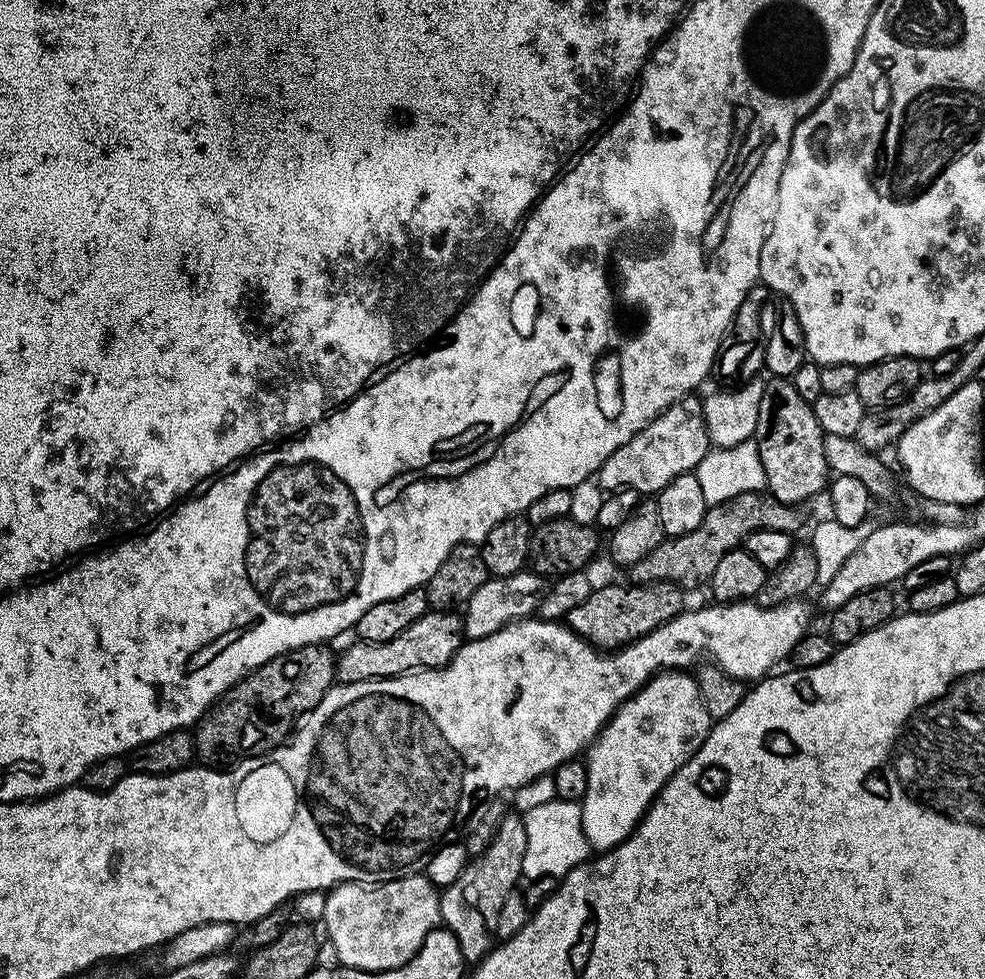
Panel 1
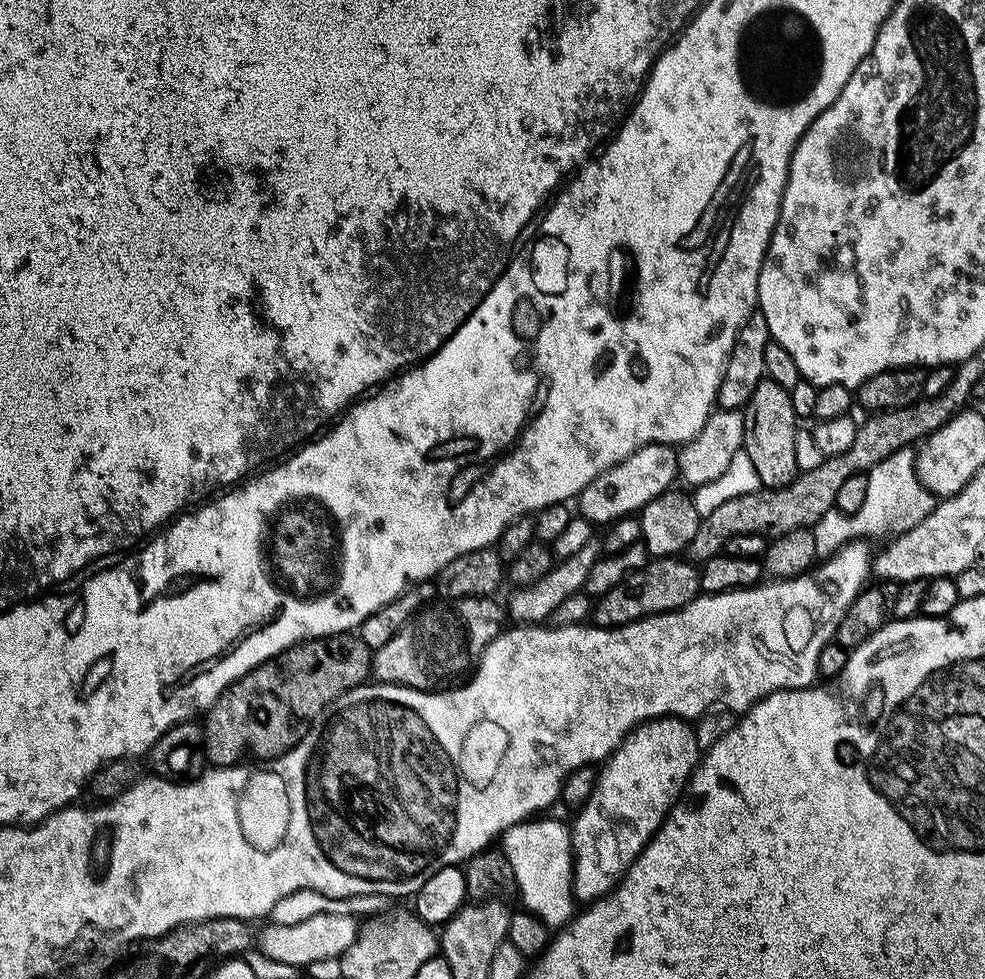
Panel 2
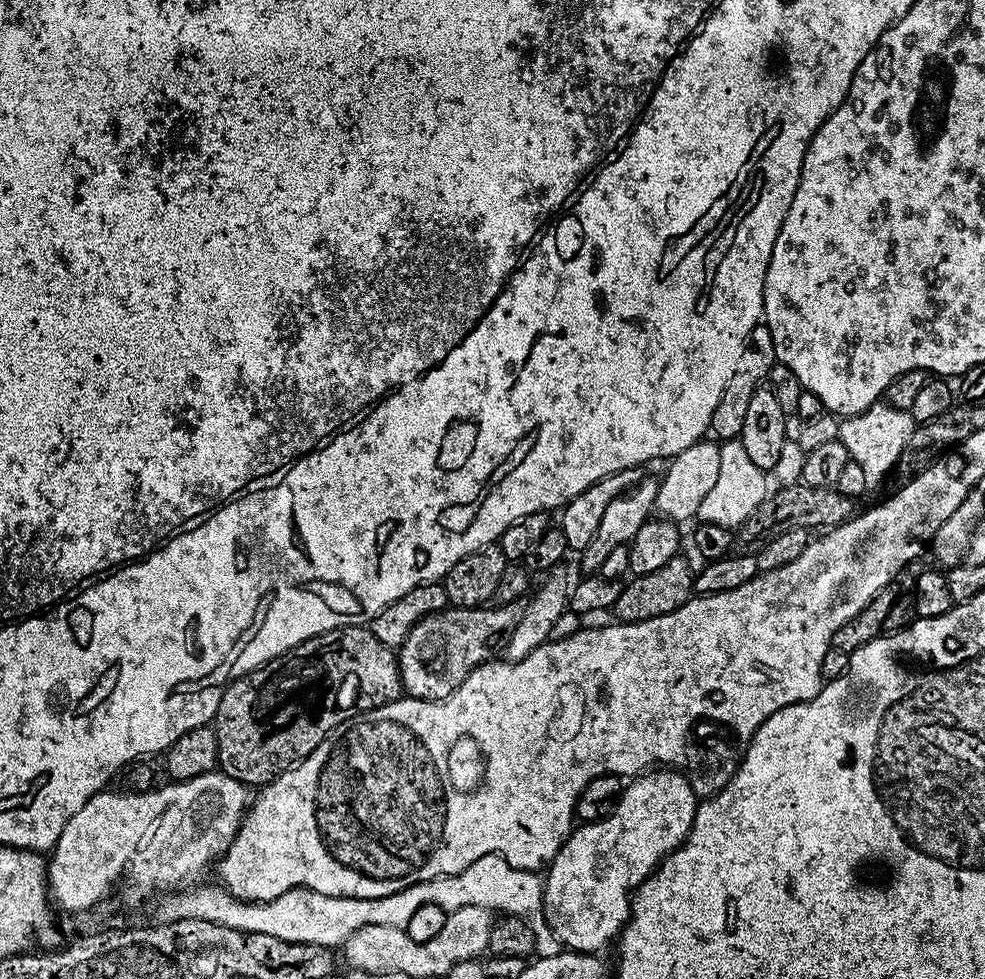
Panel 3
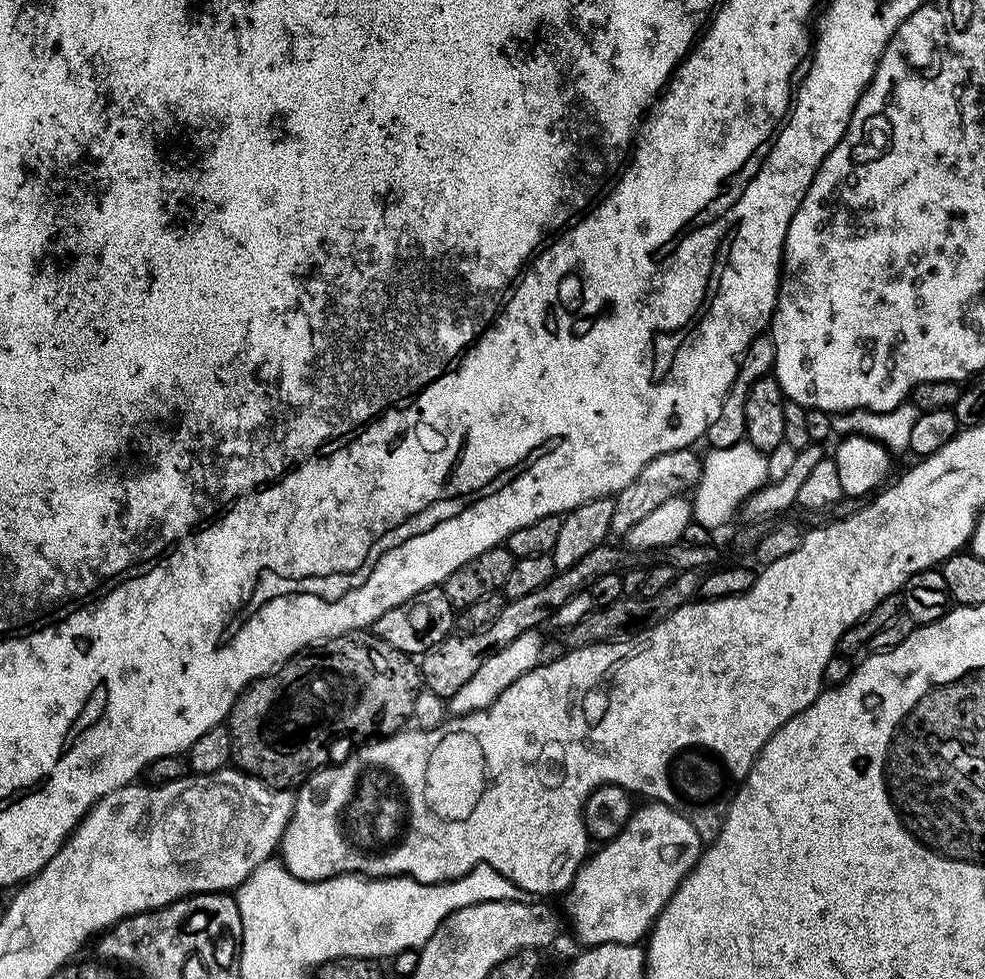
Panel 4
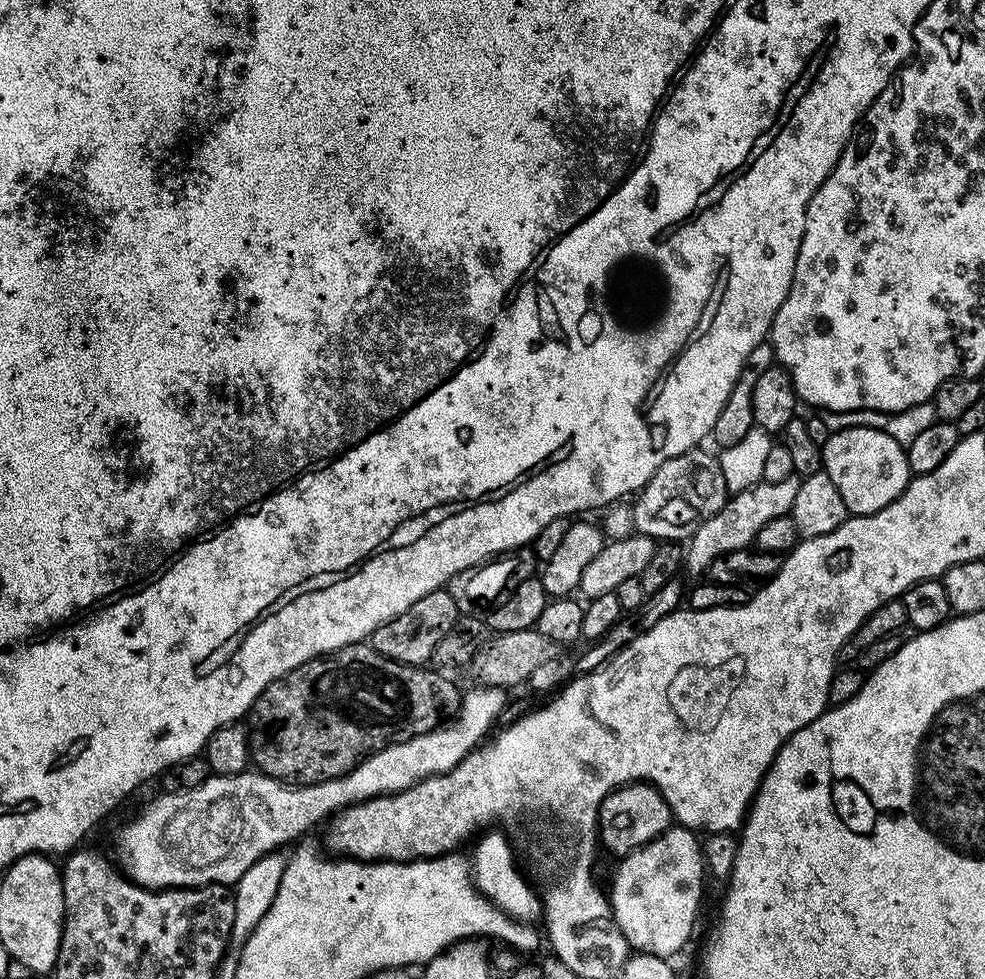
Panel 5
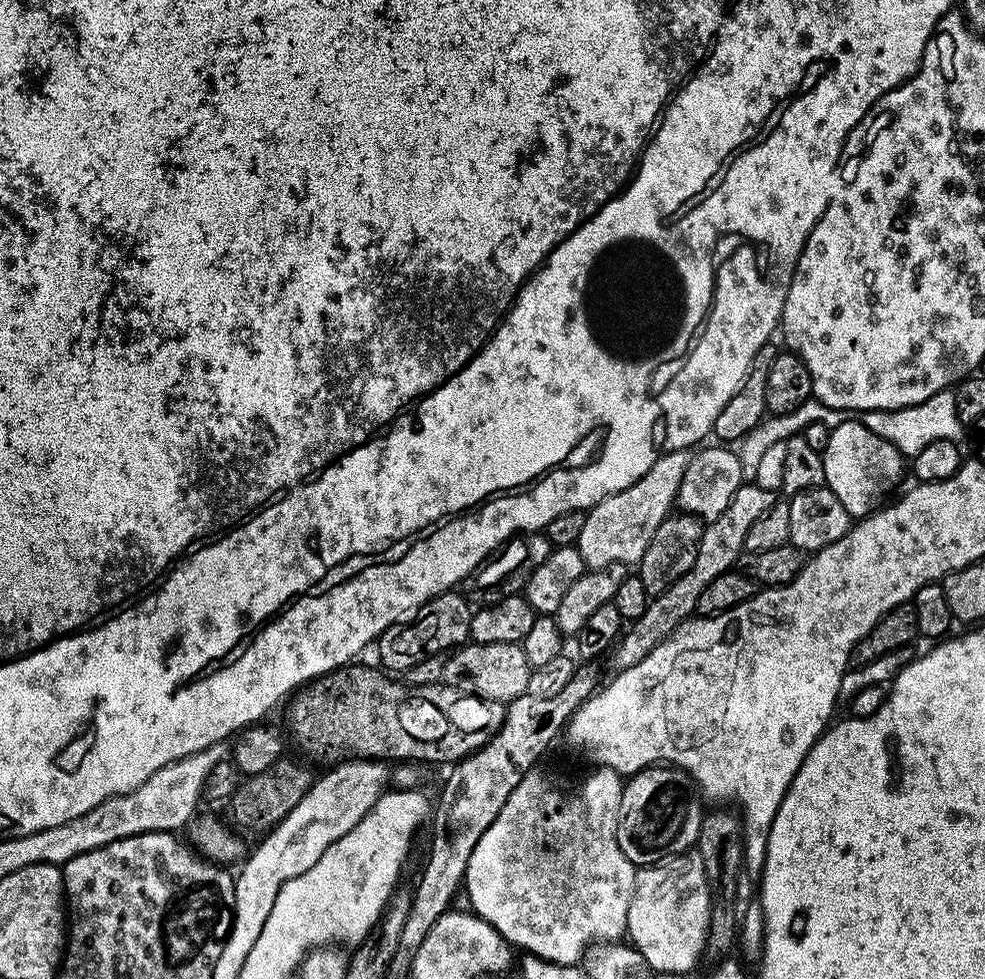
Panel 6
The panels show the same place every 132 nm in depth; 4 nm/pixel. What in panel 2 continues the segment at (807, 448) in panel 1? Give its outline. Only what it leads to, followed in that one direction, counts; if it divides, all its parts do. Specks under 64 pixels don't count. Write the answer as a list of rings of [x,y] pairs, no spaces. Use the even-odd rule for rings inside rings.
[[[767,378],[759,380],[742,413],[745,422],[742,451],[750,454],[750,462],[754,462],[754,470],[758,470],[761,485],[766,488],[784,488],[798,475],[796,460],[792,457],[798,418],[794,414],[794,406],[790,406],[788,389]]]

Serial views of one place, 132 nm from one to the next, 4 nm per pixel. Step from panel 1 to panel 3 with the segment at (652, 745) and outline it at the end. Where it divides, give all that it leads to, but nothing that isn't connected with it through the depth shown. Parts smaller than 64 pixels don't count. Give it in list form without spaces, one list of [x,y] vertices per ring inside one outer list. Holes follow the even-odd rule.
[[[664,766],[659,770],[649,770],[635,778],[629,779],[625,783],[624,791],[620,794],[620,801],[614,806],[614,810],[608,816],[604,816],[601,820],[593,820],[591,822],[581,823],[579,826],[573,827],[572,833],[569,834],[567,842],[560,847],[558,854],[552,859],[551,864],[547,865],[546,873],[543,877],[544,882],[544,920],[548,923],[548,929],[554,934],[557,945],[563,946],[565,949],[574,952],[583,952],[585,954],[596,954],[604,948],[608,943],[615,941],[625,924],[628,922],[628,913],[632,911],[632,897],[637,888],[639,888],[647,876],[651,876],[653,872],[659,868],[660,863],[665,860],[673,850],[683,844],[688,837],[690,826],[694,822],[694,814],[696,813],[696,806],[698,803],[698,795],[692,789],[693,781],[687,775],[676,772],[680,770],[673,770],[671,767]]]

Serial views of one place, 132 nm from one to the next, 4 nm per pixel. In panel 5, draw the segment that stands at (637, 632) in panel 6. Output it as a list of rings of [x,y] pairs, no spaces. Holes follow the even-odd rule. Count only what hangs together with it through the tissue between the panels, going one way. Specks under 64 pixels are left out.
[[[792,473],[785,481],[776,483],[760,481],[753,487],[733,493],[722,510],[706,518],[706,522],[702,522],[702,526],[698,526],[696,533],[687,541],[683,563],[686,572],[696,576],[692,578],[703,577],[710,562],[714,562],[714,558],[722,558],[722,554],[730,554],[730,550],[749,547],[755,541],[758,530],[762,530],[762,526],[766,526],[774,518],[791,513],[801,482],[802,478]]]

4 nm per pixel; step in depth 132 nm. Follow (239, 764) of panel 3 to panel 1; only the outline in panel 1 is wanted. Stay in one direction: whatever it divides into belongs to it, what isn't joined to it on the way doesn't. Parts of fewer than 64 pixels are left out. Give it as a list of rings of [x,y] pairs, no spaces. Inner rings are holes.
[[[327,643],[307,644],[301,648],[291,648],[290,651],[275,656],[273,660],[267,660],[262,666],[258,666],[253,672],[242,677],[232,688],[224,691],[195,725],[195,755],[199,759],[204,759],[201,761],[205,765],[224,766],[229,762],[239,761],[241,758],[260,756],[263,752],[271,752],[272,749],[285,743],[297,721],[314,706],[318,706],[318,702],[322,702],[324,695],[334,687],[337,653],[331,652],[328,648],[331,647]]]

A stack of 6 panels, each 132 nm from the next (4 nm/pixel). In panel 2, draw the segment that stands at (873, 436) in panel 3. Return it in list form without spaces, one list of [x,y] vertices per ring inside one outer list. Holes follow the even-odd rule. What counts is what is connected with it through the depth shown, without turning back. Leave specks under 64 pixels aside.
[[[911,447],[900,448],[866,473],[868,489],[860,509],[852,515],[833,510],[827,512],[812,529],[817,559],[831,557],[844,544],[854,540],[867,541],[868,536],[889,537],[906,528],[913,528],[922,518],[932,513],[938,503],[916,476],[916,458]]]

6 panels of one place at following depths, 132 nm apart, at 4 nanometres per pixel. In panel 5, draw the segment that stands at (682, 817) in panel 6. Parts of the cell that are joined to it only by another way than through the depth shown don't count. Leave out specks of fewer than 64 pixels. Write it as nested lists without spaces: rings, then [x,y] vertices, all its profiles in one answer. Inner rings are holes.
[[[633,782],[614,789],[601,802],[598,836],[602,841],[603,851],[605,848],[606,851],[613,852],[616,858],[623,858],[648,844],[656,836],[661,836],[673,824],[672,811],[660,791],[653,784]]]

